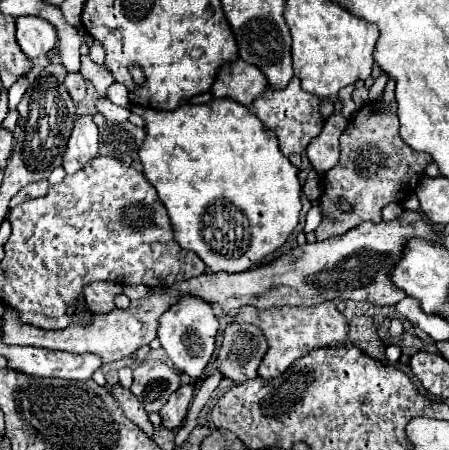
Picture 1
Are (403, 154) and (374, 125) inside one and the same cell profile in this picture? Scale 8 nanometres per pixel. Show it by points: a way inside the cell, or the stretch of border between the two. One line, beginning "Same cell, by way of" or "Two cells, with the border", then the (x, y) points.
Same cell, by way of (379, 129)

